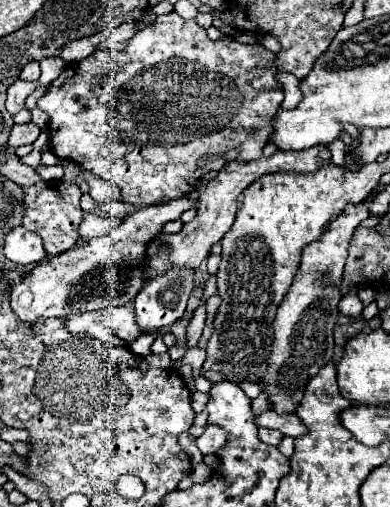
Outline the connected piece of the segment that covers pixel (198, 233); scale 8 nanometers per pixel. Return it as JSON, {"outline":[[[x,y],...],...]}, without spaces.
{"outline":[[[312,147],[306,151],[278,151],[272,157],[260,157],[254,159],[250,163],[244,161],[228,161],[226,167],[222,171],[218,171],[218,175],[208,181],[206,189],[202,191],[200,199],[198,199],[198,215],[184,225],[184,229],[176,235],[168,235],[168,233],[160,233],[158,239],[154,239],[146,251],[146,275],[148,279],[164,273],[170,269],[170,265],[186,265],[186,267],[198,267],[202,263],[202,259],[206,259],[210,255],[210,247],[214,243],[218,243],[226,231],[230,231],[234,217],[236,217],[236,197],[258,177],[266,175],[266,173],[276,173],[276,171],[298,171],[298,173],[314,173],[318,171],[320,161],[328,161],[330,159],[330,151],[326,147]]]}

